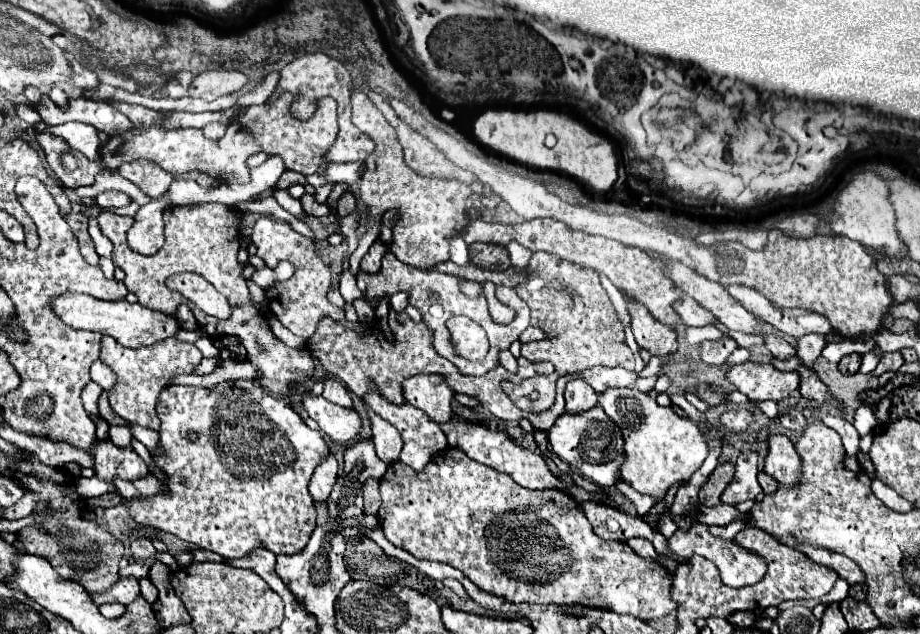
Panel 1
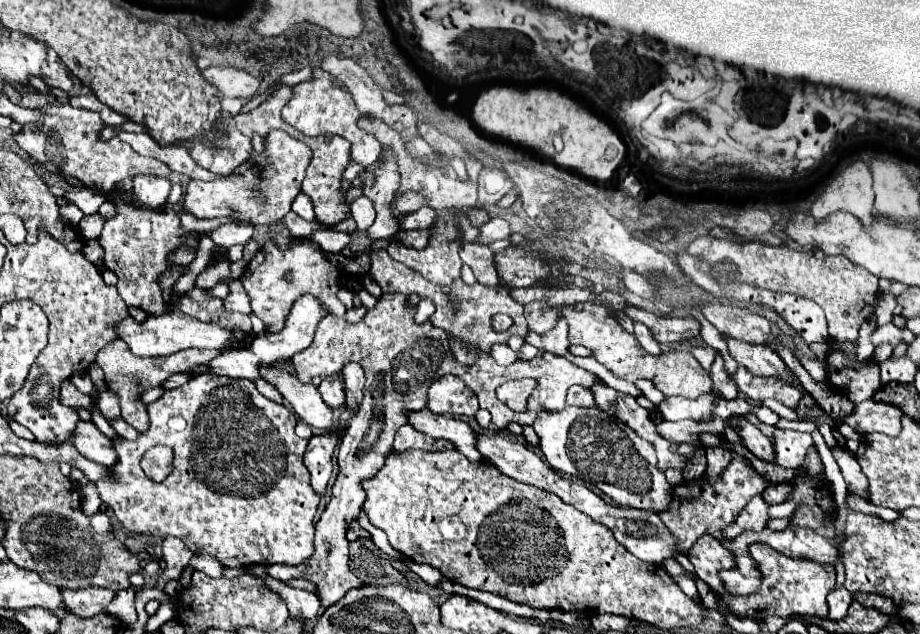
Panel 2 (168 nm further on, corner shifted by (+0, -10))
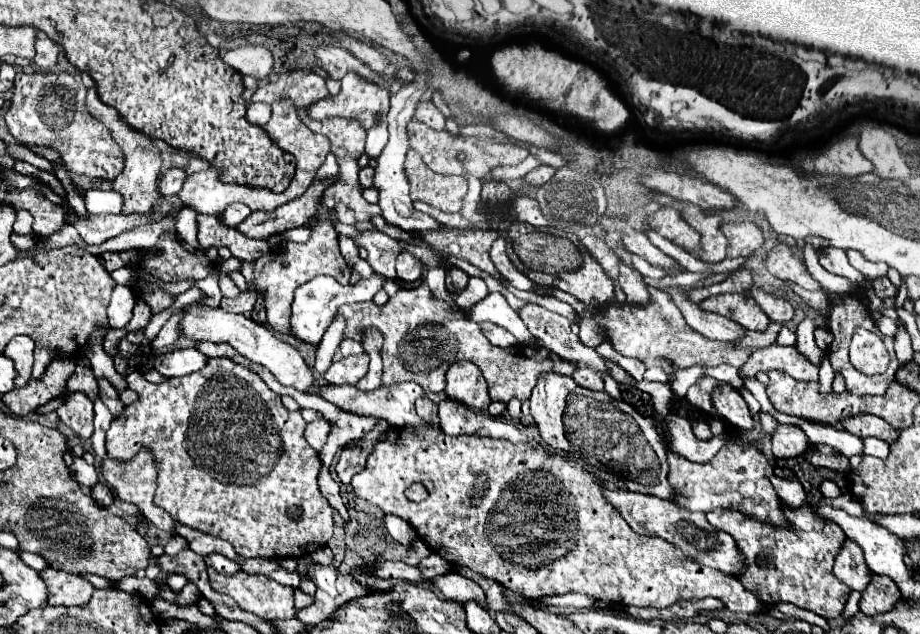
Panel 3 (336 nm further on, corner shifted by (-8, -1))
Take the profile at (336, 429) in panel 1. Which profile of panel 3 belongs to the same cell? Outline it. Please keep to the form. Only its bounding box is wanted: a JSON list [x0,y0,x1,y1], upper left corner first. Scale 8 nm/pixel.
[179,305,313,391]

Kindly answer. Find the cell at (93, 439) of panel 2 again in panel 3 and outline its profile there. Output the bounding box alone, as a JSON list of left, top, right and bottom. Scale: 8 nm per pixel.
[59,391,93,439]

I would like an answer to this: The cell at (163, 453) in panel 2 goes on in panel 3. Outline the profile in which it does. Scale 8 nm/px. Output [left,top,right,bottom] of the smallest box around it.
[101,449,173,533]

